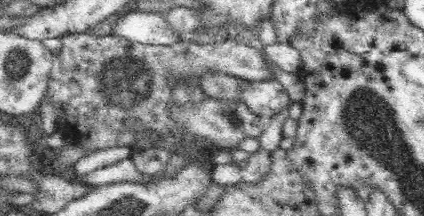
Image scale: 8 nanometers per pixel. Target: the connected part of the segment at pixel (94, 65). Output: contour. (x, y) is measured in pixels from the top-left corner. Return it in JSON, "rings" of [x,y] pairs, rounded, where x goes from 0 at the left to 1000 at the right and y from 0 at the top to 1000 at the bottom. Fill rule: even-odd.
{"rings":[[[210,130],[191,153],[177,144],[170,144],[167,153],[160,148],[144,167],[144,190],[146,222],[139,241],[127,250],[123,273],[123,315],[118,329],[120,347],[113,394],[116,421],[111,421],[111,431],[116,431],[123,477],[132,500],[139,597],[149,597],[163,634],[170,634],[175,662],[205,671],[205,681],[210,676],[217,699],[229,694],[231,685],[252,681],[252,671],[274,671],[274,657],[300,662],[311,644],[314,606],[337,602],[340,588],[347,588],[347,602],[394,602],[394,611],[413,611],[417,630],[434,625],[432,611],[415,597],[396,528],[396,468],[406,454],[406,431],[401,426],[403,403],[399,398],[399,366],[403,366],[403,347],[439,347],[450,366],[465,370],[465,347],[469,347],[474,329],[488,329],[488,319],[514,319],[517,329],[528,329],[545,352],[571,356],[571,366],[590,366],[592,375],[639,375],[651,366],[651,338],[646,333],[649,301],[632,273],[625,278],[627,259],[620,259],[623,245],[601,218],[585,213],[583,204],[568,194],[568,185],[564,185],[557,167],[550,167],[528,194],[507,194],[505,204],[488,204],[481,213],[469,213],[469,204],[460,204],[460,194],[422,194],[406,213],[354,213],[311,194],[297,171],[271,153],[271,144],[257,162],[238,162],[224,144],[224,130]],[[314,546],[323,551],[311,606],[285,606],[285,616],[276,611],[290,560],[300,556],[307,565]]]}

